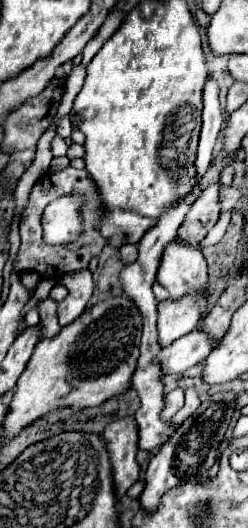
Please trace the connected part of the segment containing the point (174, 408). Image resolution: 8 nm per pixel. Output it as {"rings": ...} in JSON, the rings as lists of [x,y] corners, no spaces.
{"rings":[[[174,390],[174,392],[169,392],[165,396],[165,402],[167,403],[165,409],[161,414],[163,420],[171,419],[182,406],[184,406],[184,390]]]}

